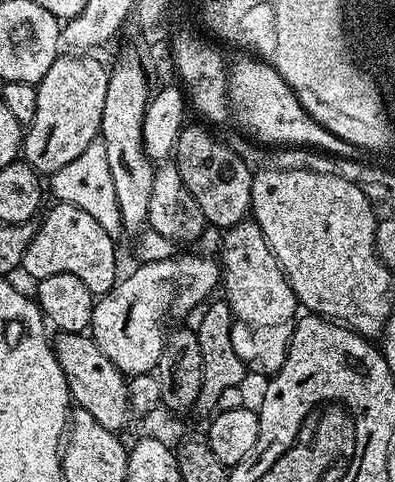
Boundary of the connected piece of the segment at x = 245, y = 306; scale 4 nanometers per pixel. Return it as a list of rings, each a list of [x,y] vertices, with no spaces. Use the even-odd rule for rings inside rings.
[[[251,218],[240,220],[235,226],[224,229],[219,240],[220,248],[223,292],[225,288],[223,299],[234,318],[231,346],[235,346],[235,354],[239,354],[242,362],[252,371],[254,368],[264,374],[277,372],[285,361],[285,349],[289,347],[294,320],[299,312],[297,295],[291,290],[271,246],[267,246],[263,230],[259,230]],[[256,328],[277,328],[277,332],[261,332],[257,336]]]

